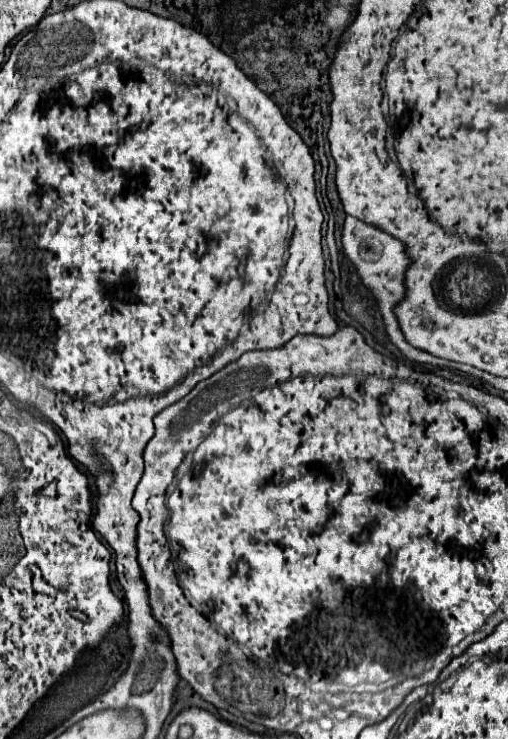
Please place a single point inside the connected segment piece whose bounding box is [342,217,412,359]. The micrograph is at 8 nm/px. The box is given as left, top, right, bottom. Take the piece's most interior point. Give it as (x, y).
(381, 260)

